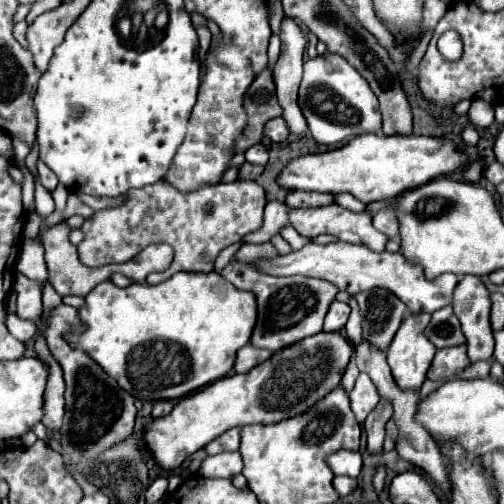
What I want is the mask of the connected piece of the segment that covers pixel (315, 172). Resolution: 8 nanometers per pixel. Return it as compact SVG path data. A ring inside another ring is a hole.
M362 134L352 138L346 146L324 152L324 154L310 154L296 158L288 162L288 166L282 170L278 176L278 184L288 188L288 190L314 190L314 192L328 192L328 194L338 194L338 192L348 192L356 196L360 202L368 204L374 200L390 200L400 196L406 190L418 188L438 176L448 176L452 172L462 170L468 164L468 156L456 148L456 144L450 138L434 138L434 136L386 136L386 134Z

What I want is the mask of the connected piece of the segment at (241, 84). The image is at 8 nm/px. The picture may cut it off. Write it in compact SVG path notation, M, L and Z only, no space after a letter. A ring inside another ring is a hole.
M220 38L218 46L208 52L206 74L200 84L198 102L192 110L186 138L178 148L172 166L164 178L166 182L176 186L180 192L192 192L220 182L220 176L228 168L228 162L234 154L232 150L234 140L240 136L246 124L242 98L252 80L254 80L254 72L250 68L248 58L242 56L240 46L234 42L224 42Z

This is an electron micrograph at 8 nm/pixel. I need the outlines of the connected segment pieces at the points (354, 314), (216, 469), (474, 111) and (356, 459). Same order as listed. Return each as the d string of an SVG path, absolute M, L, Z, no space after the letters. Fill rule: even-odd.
M350 296L348 304L350 304L352 312L350 312L350 318L348 318L348 322L346 322L346 336L348 336L354 344L358 344L360 338L362 338L362 316L358 316L358 304L354 302L354 296Z
M222 452L216 456L208 456L198 474L204 478L232 478L242 472L242 456L240 452Z
M476 98L472 100L470 104L470 110L468 110L468 120L478 128L478 130L484 130L488 128L492 122L494 122L494 106Z
M338 450L332 456L328 456L328 466L336 476L346 474L356 478L362 470L362 456L360 452L354 452L354 450Z

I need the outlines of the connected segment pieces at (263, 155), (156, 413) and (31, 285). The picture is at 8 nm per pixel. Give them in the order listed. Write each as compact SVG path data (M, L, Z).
M254 144L244 152L244 158L250 164L262 164L264 166L268 162L268 148L264 144Z
M158 400L158 402L154 404L154 410L152 410L152 418L162 418L162 416L170 414L170 412L172 412L172 408L174 408L172 400Z
M16 274L14 280L14 290L18 292L18 310L16 314L24 320L38 322L38 316L42 314L42 290L40 282L26 278L24 274Z

